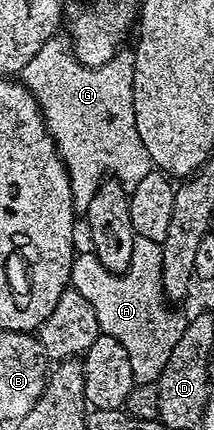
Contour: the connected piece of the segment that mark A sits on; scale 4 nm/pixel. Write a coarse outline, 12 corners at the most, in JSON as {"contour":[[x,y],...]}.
{"contour":[[136,238],[125,273],[92,251],[71,287],[157,382],[187,324],[161,285],[161,242]]}

